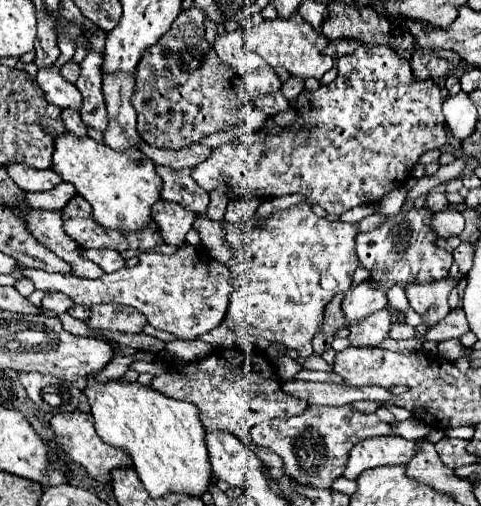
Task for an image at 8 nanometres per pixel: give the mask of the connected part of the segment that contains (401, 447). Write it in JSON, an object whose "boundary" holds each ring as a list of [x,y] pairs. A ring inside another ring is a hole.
{"boundary":[[[380,435],[378,439],[364,439],[350,449],[344,475],[356,479],[362,471],[380,465],[404,465],[414,455],[414,443],[398,435]]]}

